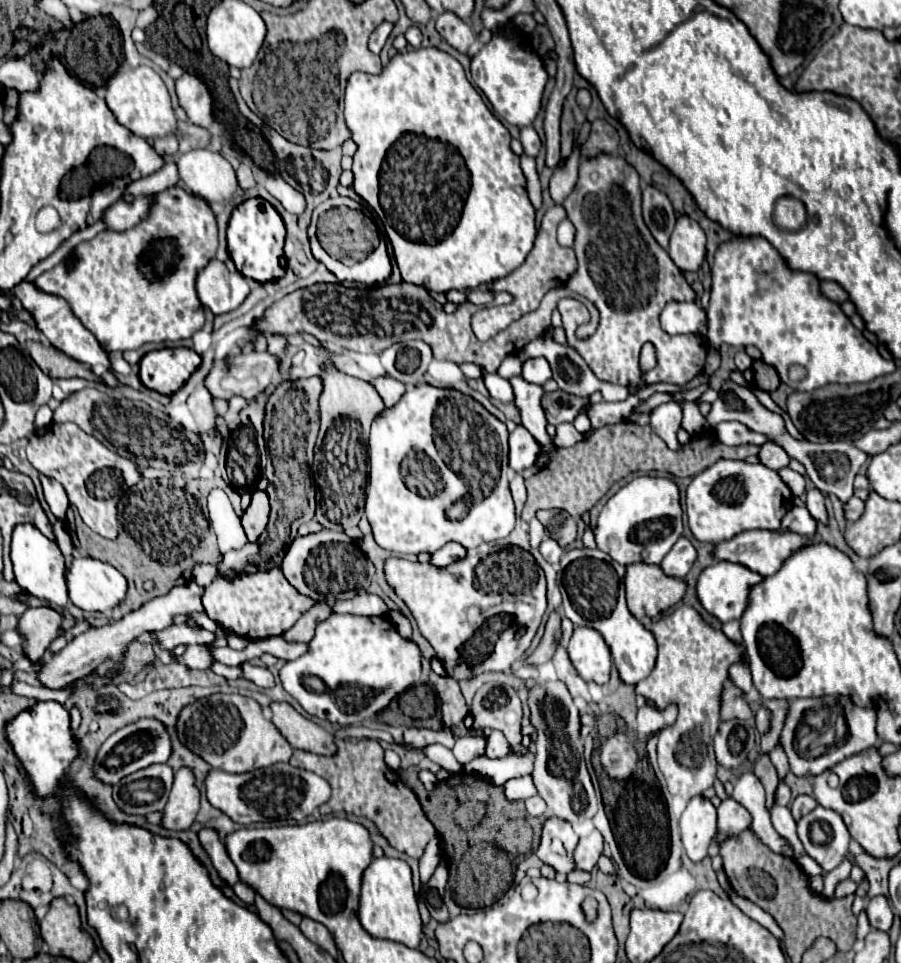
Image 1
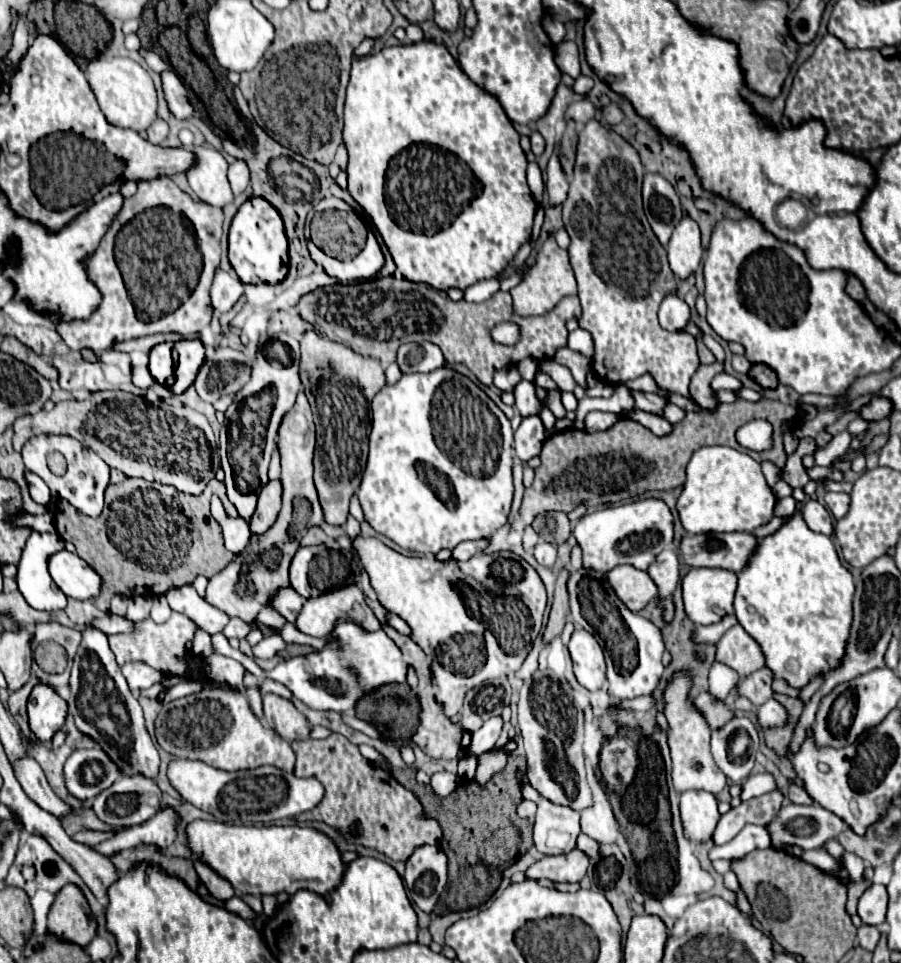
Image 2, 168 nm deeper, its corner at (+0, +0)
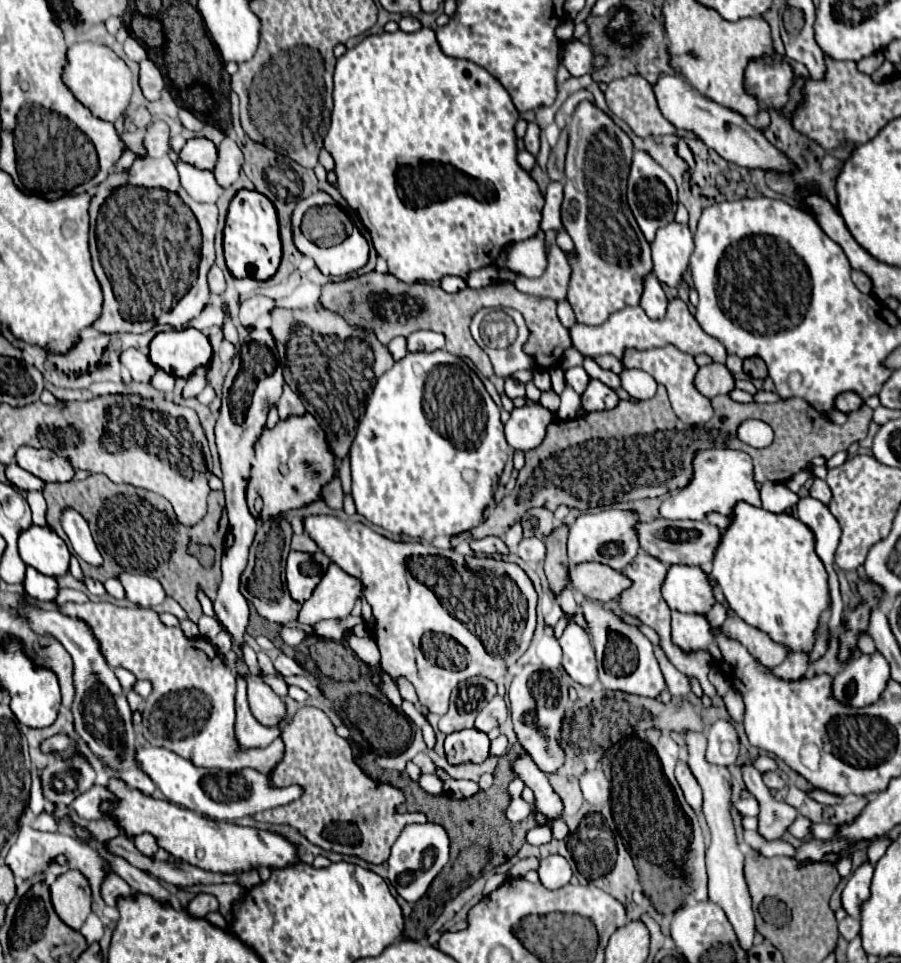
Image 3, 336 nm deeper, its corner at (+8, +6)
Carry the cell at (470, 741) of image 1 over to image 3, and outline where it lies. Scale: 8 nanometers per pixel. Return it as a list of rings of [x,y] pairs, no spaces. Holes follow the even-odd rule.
[[[494,696],[486,708],[478,714],[476,718],[476,728],[482,730],[482,732],[490,732],[492,728],[500,726],[504,720],[508,718],[508,708],[506,708],[506,702],[502,696]]]

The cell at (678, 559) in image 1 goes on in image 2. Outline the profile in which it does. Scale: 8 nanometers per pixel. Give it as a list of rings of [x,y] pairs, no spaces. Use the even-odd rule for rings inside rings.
[[[664,550],[662,554],[658,554],[658,558],[648,568],[648,574],[658,586],[658,596],[664,598],[664,620],[672,620],[674,608],[672,608],[670,596],[672,596],[676,584],[680,582],[678,554],[674,550]]]

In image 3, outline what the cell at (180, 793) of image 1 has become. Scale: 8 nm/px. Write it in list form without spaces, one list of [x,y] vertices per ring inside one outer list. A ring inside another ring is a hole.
[[[150,834],[136,836],[136,838],[134,838],[134,846],[136,846],[144,856],[148,856],[148,858],[154,858],[154,854],[156,854],[156,850],[158,850],[158,844],[156,844],[154,836],[150,836]]]

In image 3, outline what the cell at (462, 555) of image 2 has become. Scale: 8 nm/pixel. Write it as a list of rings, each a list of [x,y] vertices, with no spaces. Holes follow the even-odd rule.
[[[488,536],[484,540],[471,540],[469,545],[476,555],[510,554],[508,546],[496,536]]]

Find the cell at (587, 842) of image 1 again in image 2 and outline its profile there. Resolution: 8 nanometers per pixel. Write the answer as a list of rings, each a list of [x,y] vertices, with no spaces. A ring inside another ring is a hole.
[[[574,848],[568,854],[560,854],[560,856],[544,856],[540,862],[532,864],[526,870],[528,878],[548,878],[552,882],[580,882],[586,876],[588,870],[588,862],[590,858]]]

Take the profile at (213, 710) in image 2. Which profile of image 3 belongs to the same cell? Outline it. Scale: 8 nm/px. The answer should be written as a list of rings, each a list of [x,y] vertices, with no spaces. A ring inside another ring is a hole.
[[[64,602],[58,604],[58,610],[82,620],[90,628],[110,666],[126,668],[136,678],[152,682],[152,692],[142,712],[142,734],[152,746],[172,750],[194,766],[222,768],[225,772],[254,768],[270,774],[274,764],[282,760],[280,738],[270,748],[252,748],[246,752],[234,748],[236,676],[206,638],[188,640],[178,626],[164,626],[150,608],[126,608],[110,602]]]

